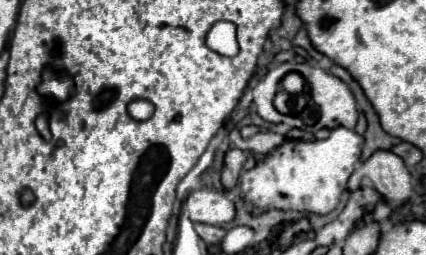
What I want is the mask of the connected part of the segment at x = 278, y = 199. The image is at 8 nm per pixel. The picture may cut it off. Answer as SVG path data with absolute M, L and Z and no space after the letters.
M334 128L326 140L302 142L288 138L270 152L262 164L242 174L240 190L248 202L260 208L328 214L338 206L346 190L346 182L362 154L362 144L364 138L348 128Z

